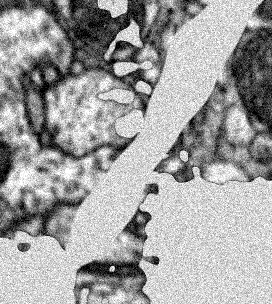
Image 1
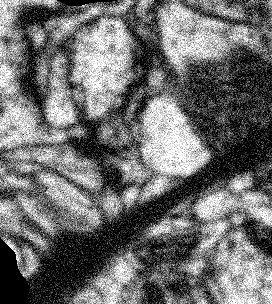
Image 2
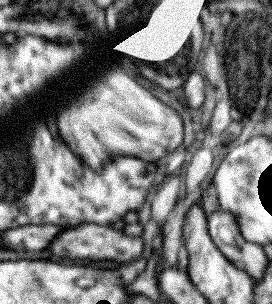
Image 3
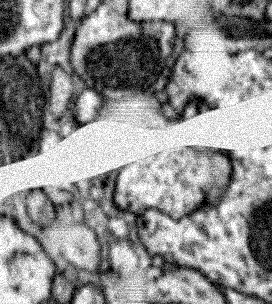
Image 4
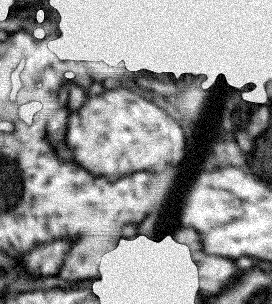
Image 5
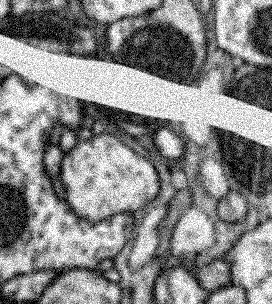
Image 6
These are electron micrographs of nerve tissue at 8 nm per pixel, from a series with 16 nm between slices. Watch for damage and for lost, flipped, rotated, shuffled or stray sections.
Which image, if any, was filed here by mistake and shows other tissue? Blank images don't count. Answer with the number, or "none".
2

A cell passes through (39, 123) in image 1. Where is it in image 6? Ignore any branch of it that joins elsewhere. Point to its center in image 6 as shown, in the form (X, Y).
(51, 157)

